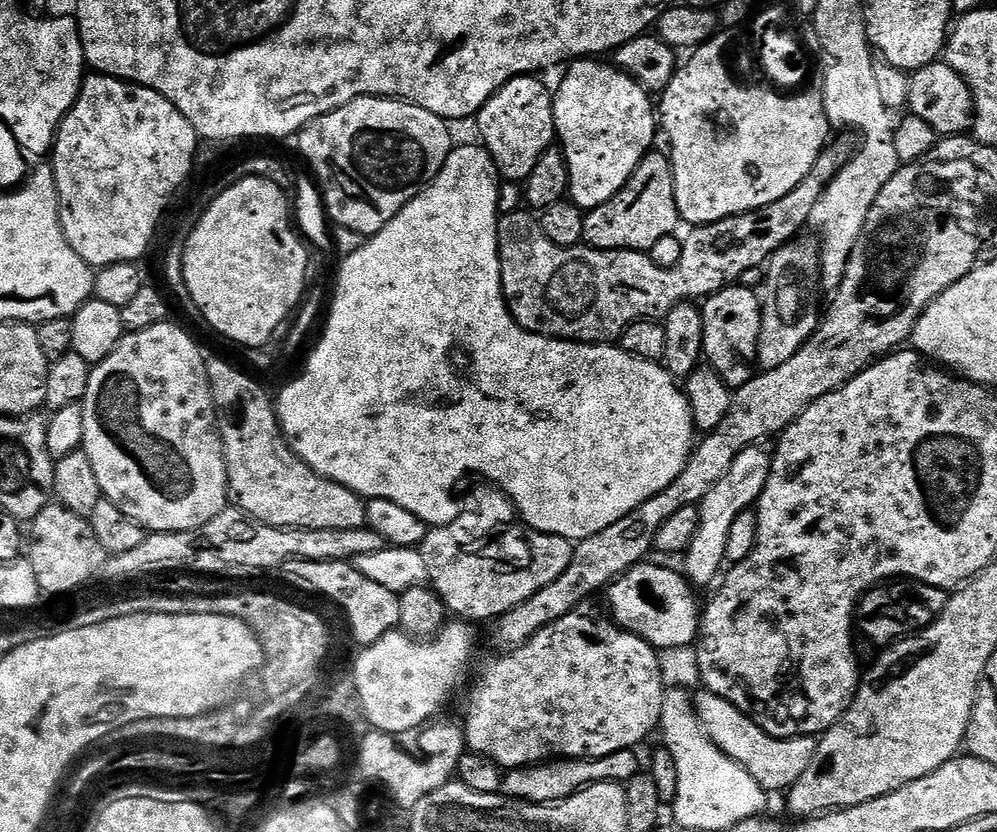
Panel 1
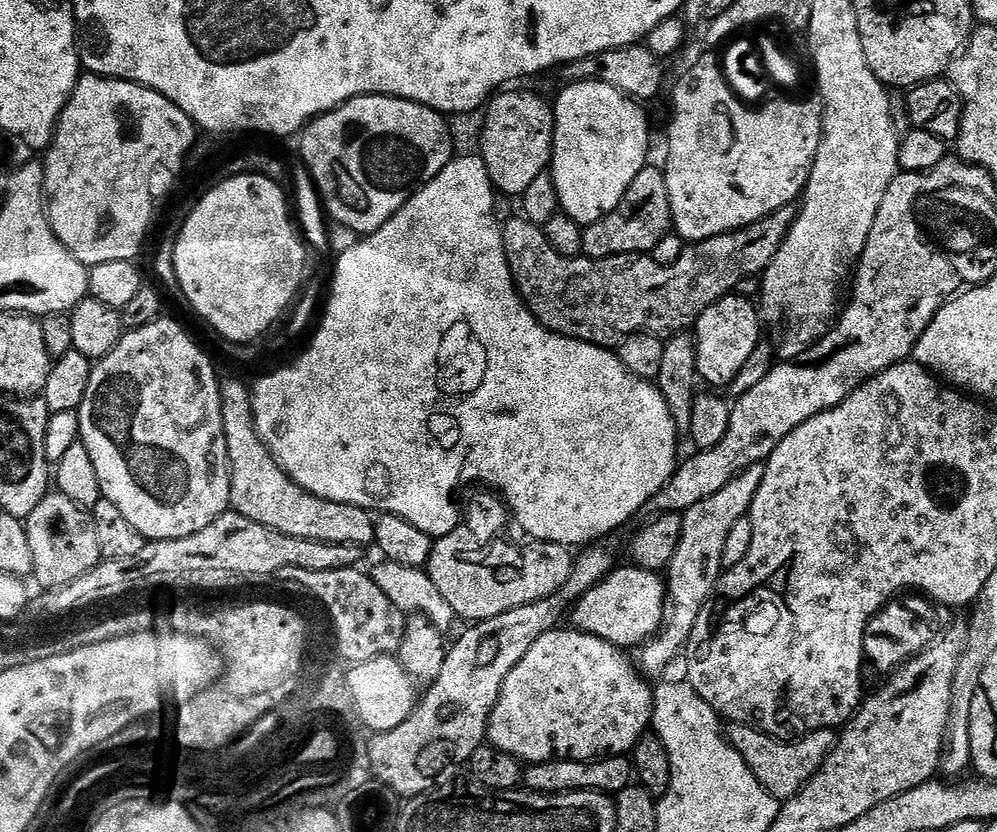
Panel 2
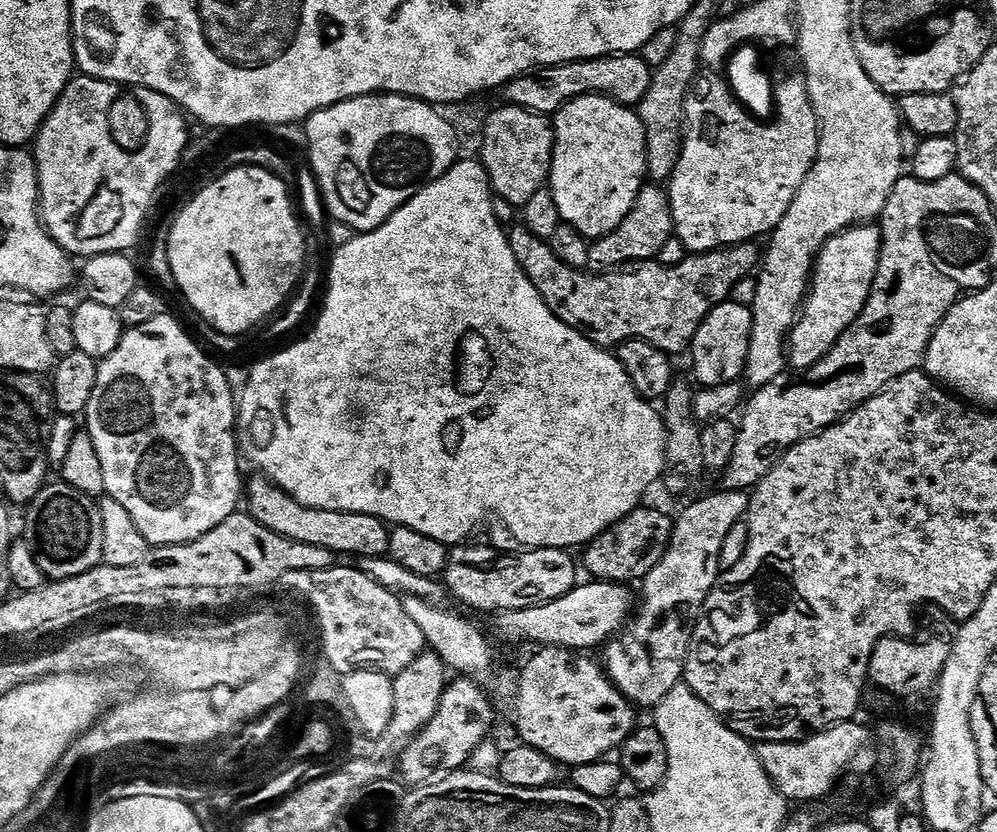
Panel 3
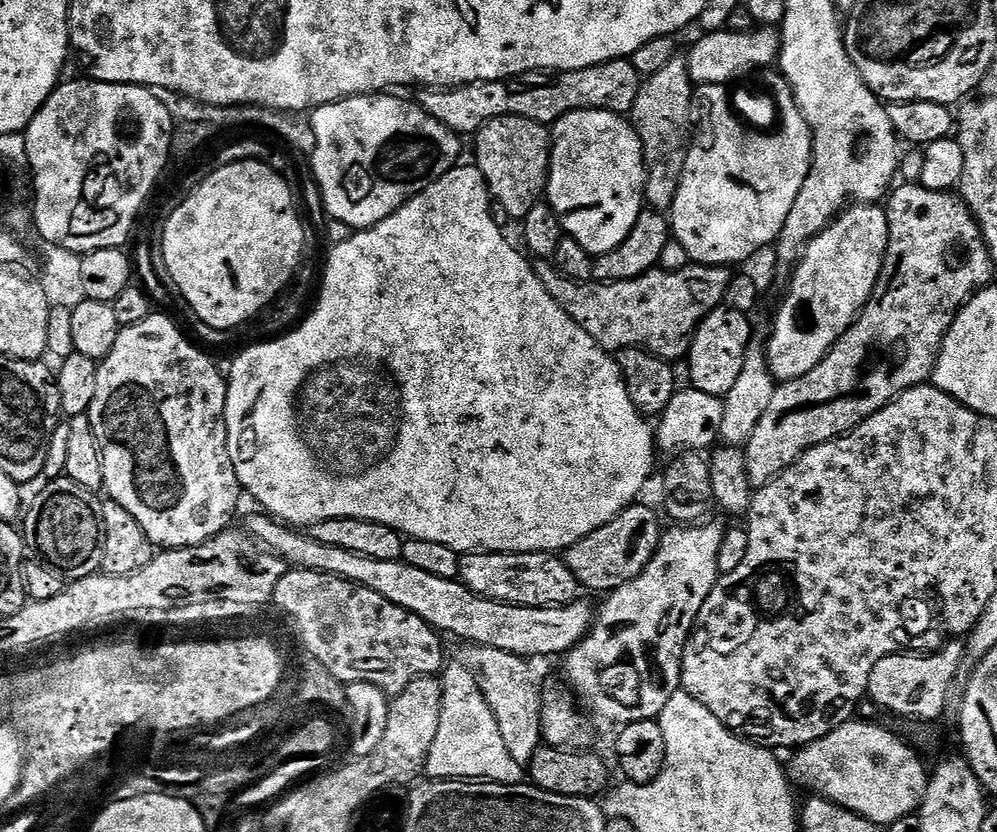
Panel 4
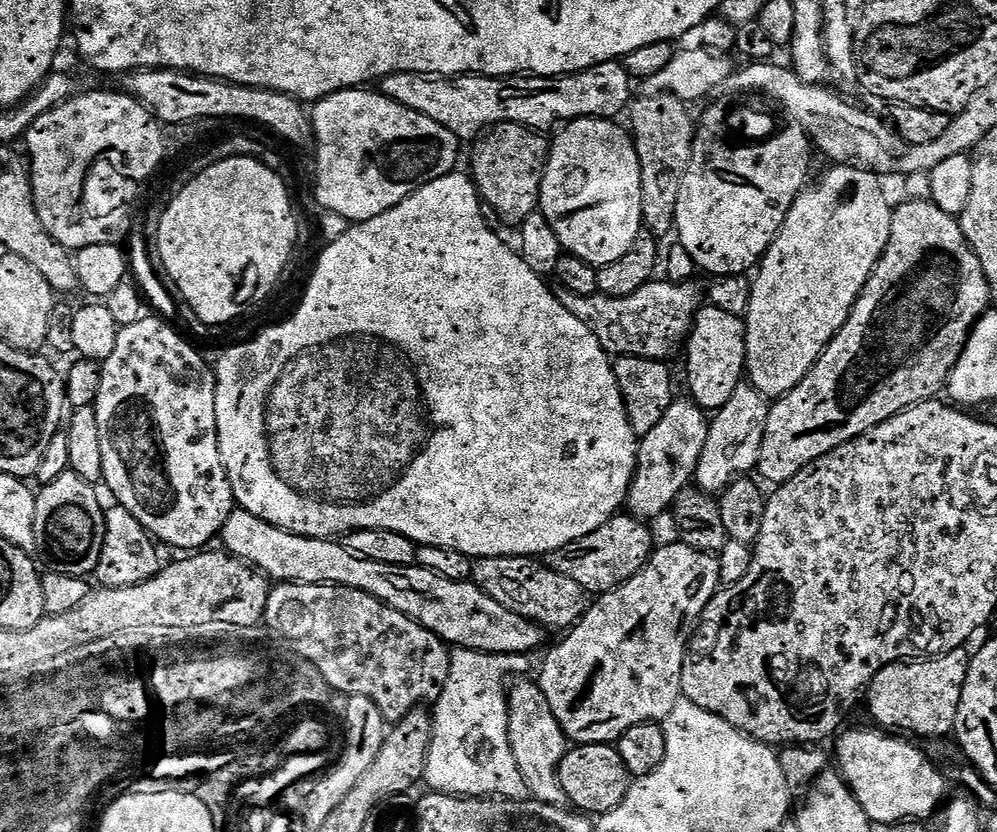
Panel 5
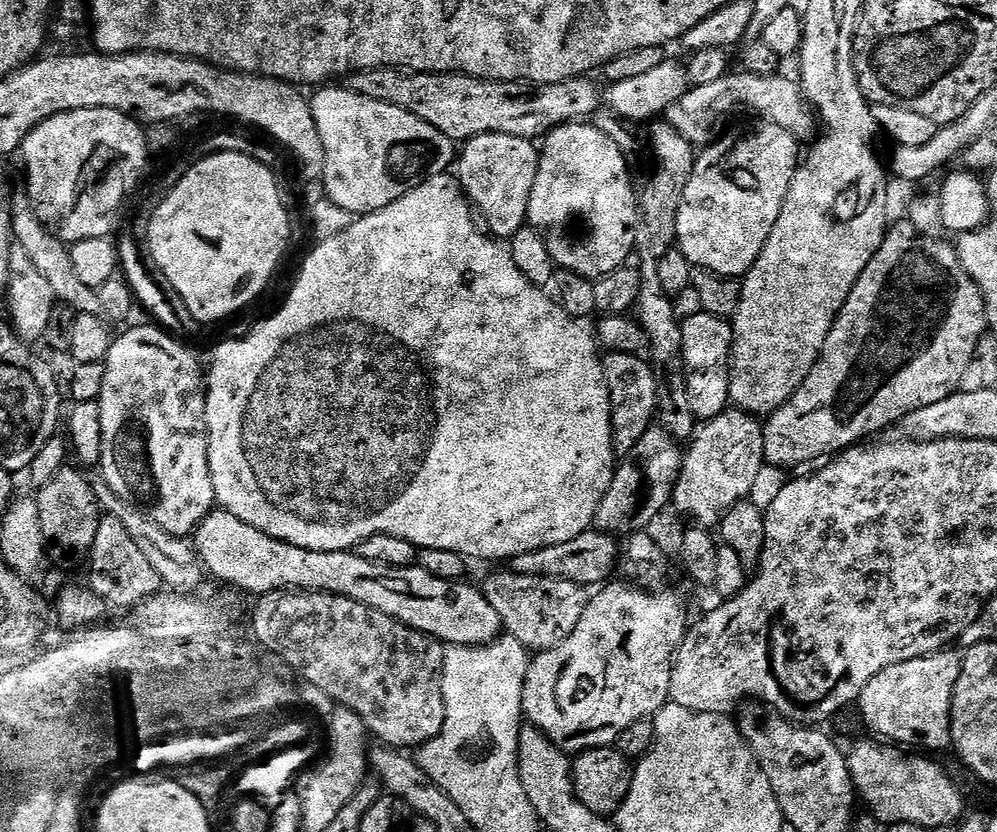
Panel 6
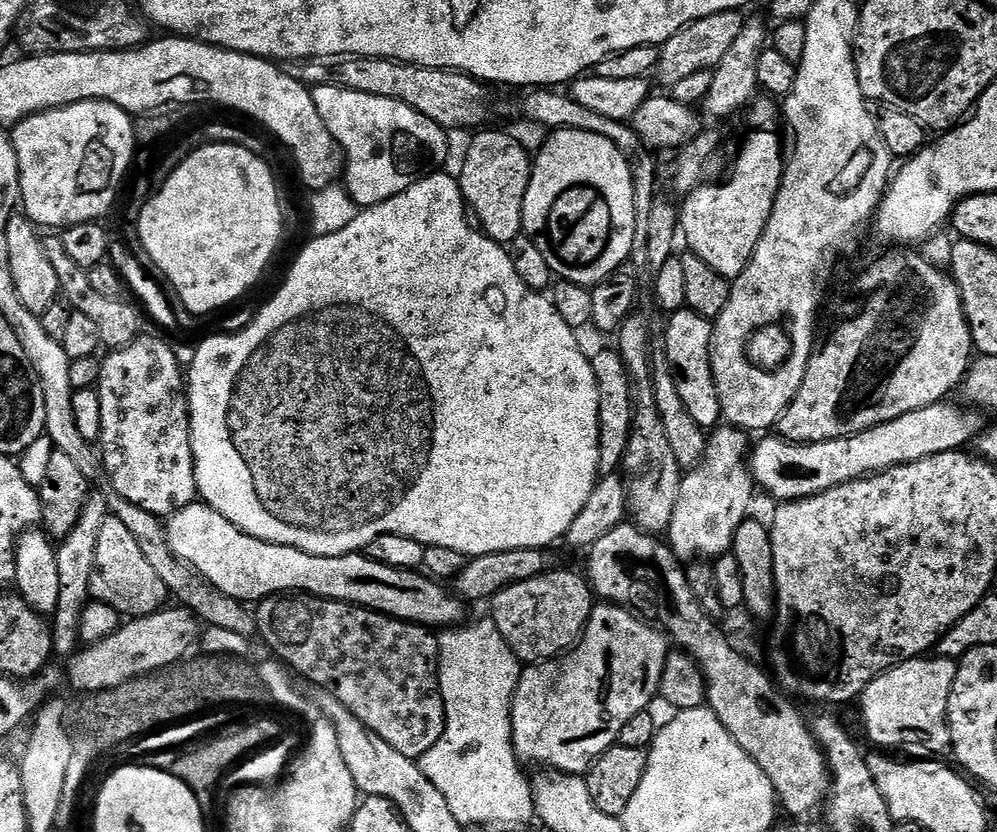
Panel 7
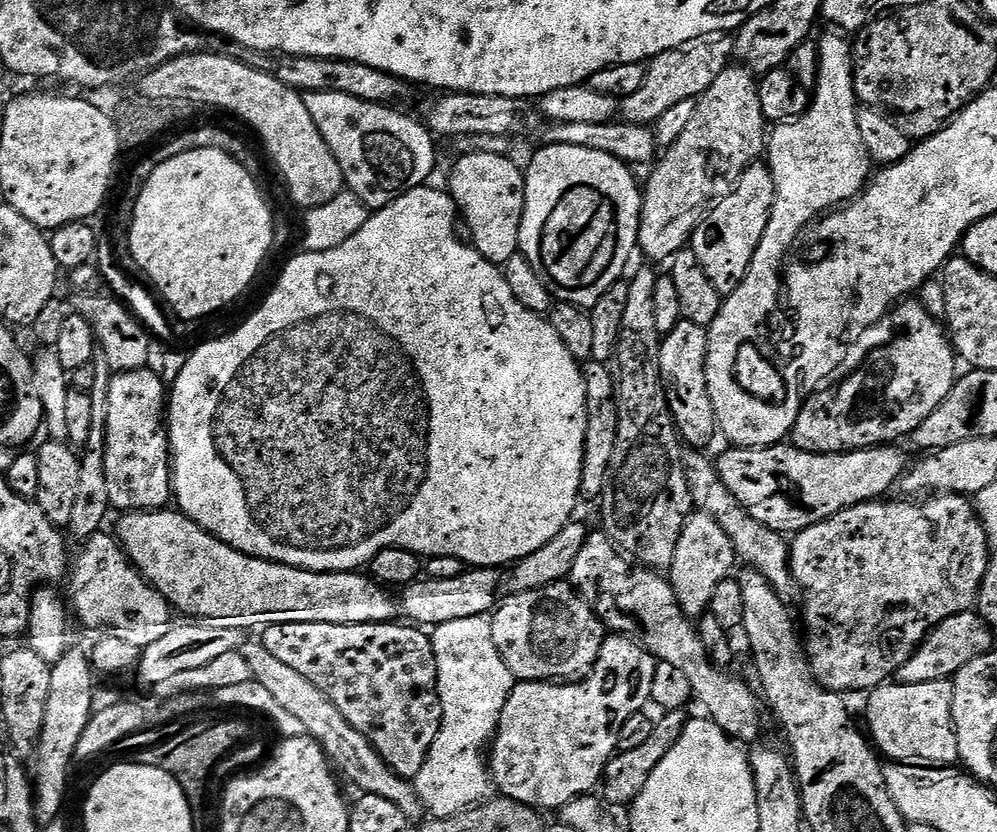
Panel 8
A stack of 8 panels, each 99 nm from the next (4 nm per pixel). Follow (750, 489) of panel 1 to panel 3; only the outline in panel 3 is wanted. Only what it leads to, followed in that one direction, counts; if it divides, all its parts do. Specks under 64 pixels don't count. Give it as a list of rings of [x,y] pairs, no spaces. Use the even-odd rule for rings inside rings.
[[[719,490],[696,500],[684,513],[674,520],[672,541],[664,552],[663,558],[650,570],[650,574],[642,581],[644,593],[639,593],[638,607],[634,615],[625,623],[624,627],[608,641],[603,649],[604,660],[602,667],[608,674],[613,686],[631,702],[633,706],[641,709],[651,709],[660,704],[674,686],[681,683],[684,674],[684,660],[688,657],[688,647],[692,641],[692,631],[696,628],[696,621],[704,607],[708,591],[720,577],[720,555],[722,554],[722,542],[726,542],[726,534],[734,530],[734,526],[741,523],[748,514],[747,491],[733,492],[731,490]]]

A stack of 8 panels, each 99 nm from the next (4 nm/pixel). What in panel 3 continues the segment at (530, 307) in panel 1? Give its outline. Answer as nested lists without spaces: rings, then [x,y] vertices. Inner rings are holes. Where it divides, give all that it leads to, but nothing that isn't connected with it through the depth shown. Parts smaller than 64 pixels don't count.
[[[516,226],[508,232],[508,241],[514,250],[514,258],[522,266],[522,270],[534,282],[538,294],[550,306],[550,310],[566,326],[576,328],[590,342],[600,348],[615,349],[616,345],[628,340],[645,340],[658,350],[669,354],[689,351],[698,326],[719,304],[725,303],[731,297],[734,286],[742,282],[742,278],[753,275],[762,260],[761,249],[755,243],[731,244],[729,248],[716,248],[713,252],[692,254],[678,266],[665,268],[659,262],[640,262],[627,270],[609,270],[595,273],[591,270],[581,270],[566,266],[554,254],[547,240],[539,240],[532,232],[523,226]]]

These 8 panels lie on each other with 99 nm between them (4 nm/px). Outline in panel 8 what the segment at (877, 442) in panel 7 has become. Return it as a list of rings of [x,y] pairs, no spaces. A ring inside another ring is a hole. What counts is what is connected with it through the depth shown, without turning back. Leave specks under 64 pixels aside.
[[[779,442],[767,446],[732,446],[729,452],[718,457],[720,479],[729,488],[741,506],[770,527],[787,530],[807,528],[811,522],[832,516],[851,504],[860,504],[866,500],[880,498],[892,483],[905,475],[904,452],[892,446],[859,446],[851,450],[838,452],[820,452],[804,446],[791,448],[788,442]]]

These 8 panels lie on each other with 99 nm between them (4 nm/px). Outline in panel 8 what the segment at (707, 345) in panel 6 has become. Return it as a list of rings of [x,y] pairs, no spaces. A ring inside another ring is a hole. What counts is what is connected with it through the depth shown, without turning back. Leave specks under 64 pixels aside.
[[[681,319],[660,341],[660,372],[675,424],[686,436],[704,440],[717,431],[714,403],[706,384],[707,327]]]

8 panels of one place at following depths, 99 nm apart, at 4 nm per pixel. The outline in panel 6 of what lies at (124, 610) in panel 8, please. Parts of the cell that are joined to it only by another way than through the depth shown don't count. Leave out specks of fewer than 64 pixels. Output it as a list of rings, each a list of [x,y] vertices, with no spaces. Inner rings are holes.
[[[107,514],[101,515],[98,534],[94,538],[94,546],[90,553],[91,560],[92,573],[89,574],[87,583],[105,600],[109,609],[133,609],[141,601],[161,591],[158,570],[150,566],[146,554],[138,550],[134,538],[130,538],[129,531],[126,530],[126,526],[122,526],[118,518]]]

